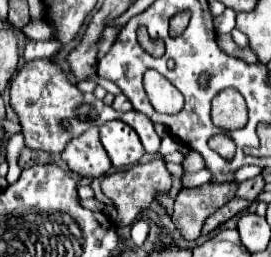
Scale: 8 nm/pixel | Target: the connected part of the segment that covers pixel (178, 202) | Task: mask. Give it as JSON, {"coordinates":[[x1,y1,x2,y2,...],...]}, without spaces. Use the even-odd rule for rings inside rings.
{"coordinates":[[205,183,199,187,181,189,175,197,173,211,173,223,177,231,185,239,195,241,201,235,205,219,229,203,235,193,237,183]]}

